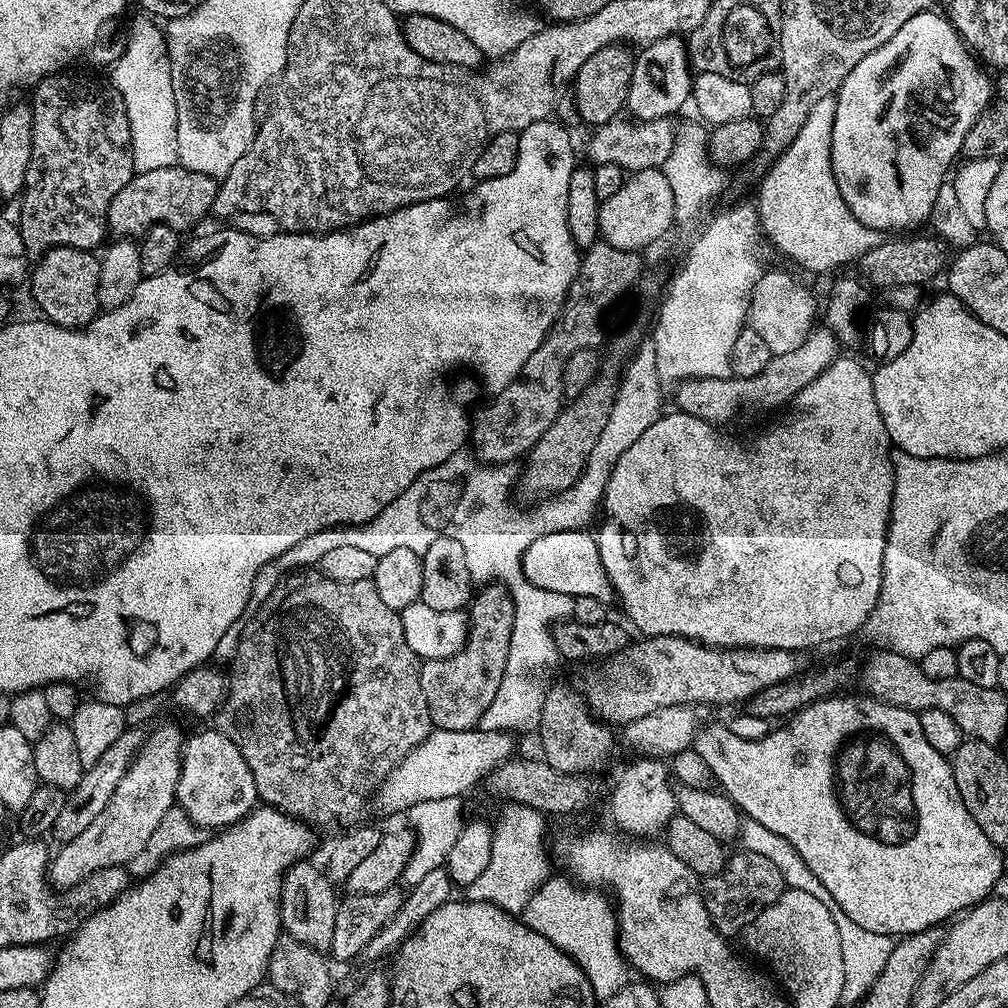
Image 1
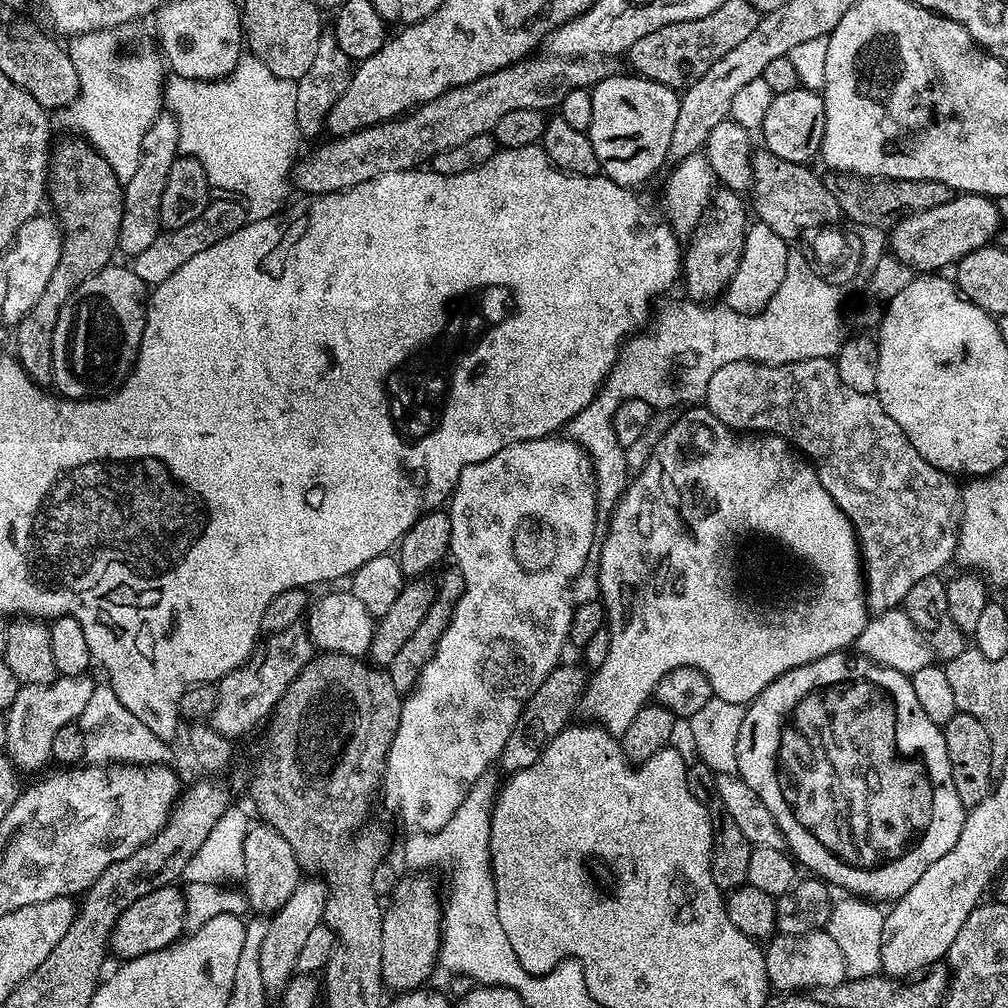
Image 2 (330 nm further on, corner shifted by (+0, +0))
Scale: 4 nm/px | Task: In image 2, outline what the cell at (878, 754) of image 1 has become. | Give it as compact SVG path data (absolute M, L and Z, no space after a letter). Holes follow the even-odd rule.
M848 650L826 654L826 658L818 658L806 666L798 666L782 674L745 707L742 730L738 730L738 774L754 789L754 794L766 802L770 814L774 814L774 822L778 822L782 830L787 851L797 865L804 867L805 864L813 877L832 886L837 884L844 888L840 890L845 893L873 902L899 900L906 890L910 890L910 886L914 886L914 882L918 882L918 878L922 878L922 874L926 874L929 866L934 866L942 854L947 854L954 847L954 842L958 842L958 834L962 834L966 809L958 798L958 790L954 790L950 758L941 725L926 718L909 677Z

